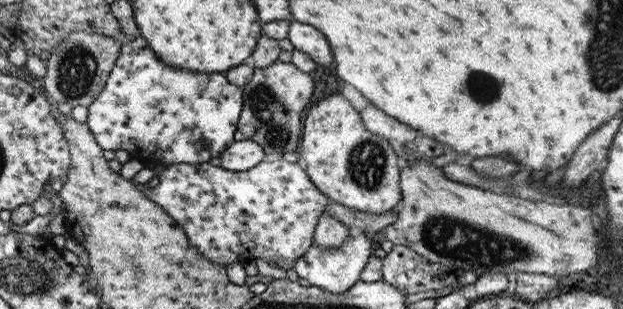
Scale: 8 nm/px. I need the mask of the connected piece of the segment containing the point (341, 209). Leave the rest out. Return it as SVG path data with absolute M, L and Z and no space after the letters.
M332 202L327 204L325 212L329 212L331 216L337 218L354 232L375 233L395 223L401 207L402 202L399 202L399 205L395 206L395 209L389 212L383 214L369 214Z

